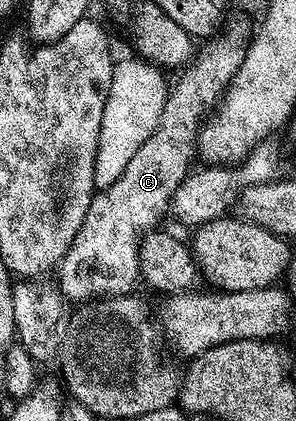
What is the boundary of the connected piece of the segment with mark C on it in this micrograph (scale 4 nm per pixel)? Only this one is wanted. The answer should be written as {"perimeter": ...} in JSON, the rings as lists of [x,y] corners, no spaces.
{"perimeter":[[[236,19],[232,28],[223,35],[217,34],[211,40],[212,47],[205,51],[195,52],[195,56],[187,66],[179,72],[176,84],[171,84],[166,105],[162,105],[162,117],[158,117],[156,131],[142,141],[138,153],[130,157],[130,165],[122,172],[122,177],[114,181],[114,185],[97,190],[90,201],[90,209],[86,213],[86,221],[82,221],[82,229],[74,237],[70,249],[64,254],[60,262],[58,274],[60,283],[58,290],[69,301],[91,301],[105,295],[127,295],[132,287],[141,278],[140,274],[140,241],[157,226],[160,218],[169,214],[172,206],[172,198],[175,191],[190,172],[193,170],[192,158],[197,158],[196,137],[200,133],[201,126],[206,116],[220,102],[224,90],[230,85],[230,81],[238,73],[238,69],[244,60],[245,50],[250,42],[250,27],[244,19]]]}

